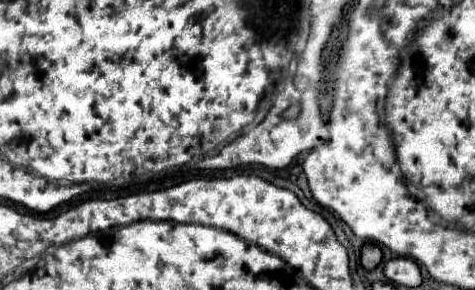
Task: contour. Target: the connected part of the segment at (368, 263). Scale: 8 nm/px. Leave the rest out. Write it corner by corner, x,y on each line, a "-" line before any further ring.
364,244
362,248
362,256
360,256
360,264
366,268
366,270
374,270
382,260
382,252
376,244

